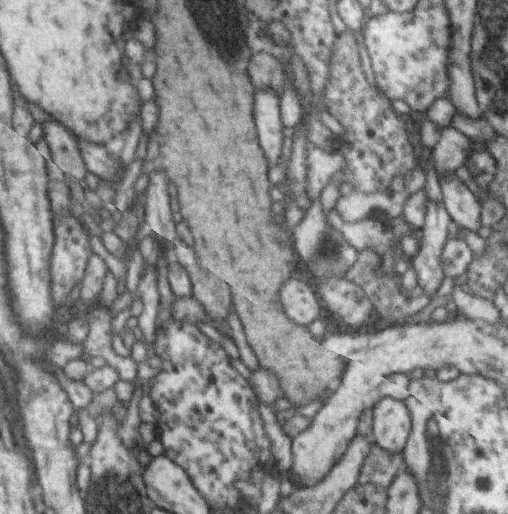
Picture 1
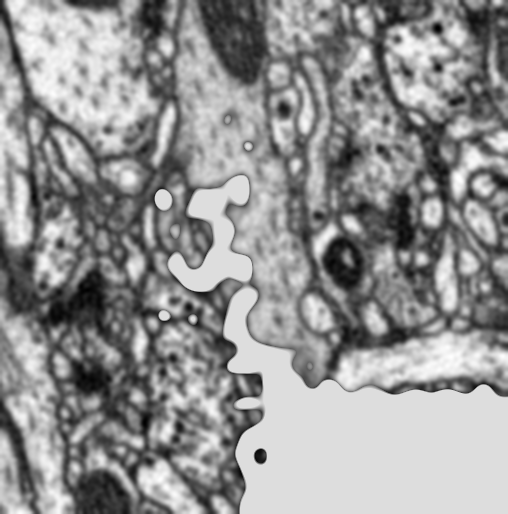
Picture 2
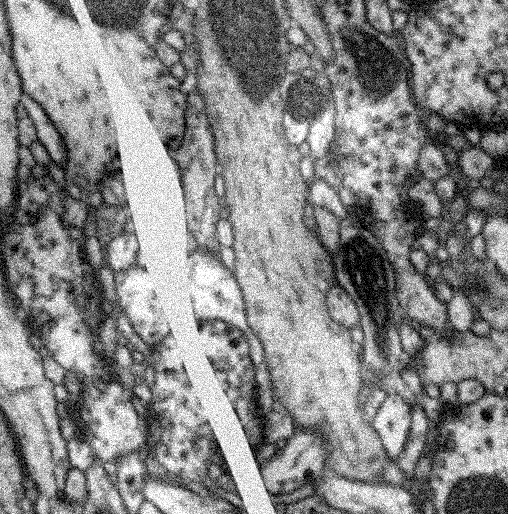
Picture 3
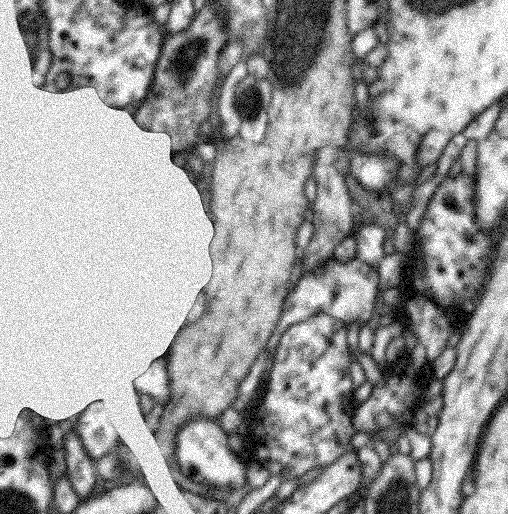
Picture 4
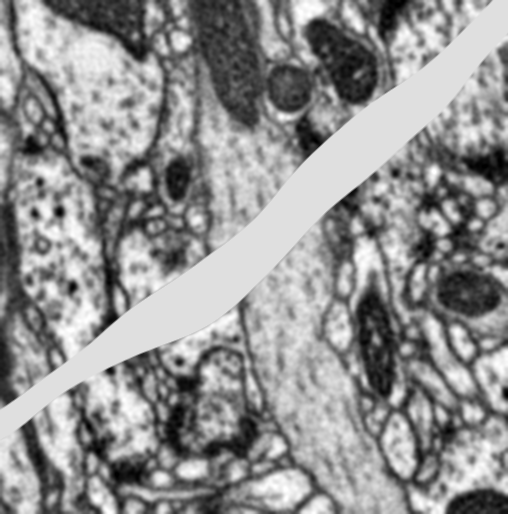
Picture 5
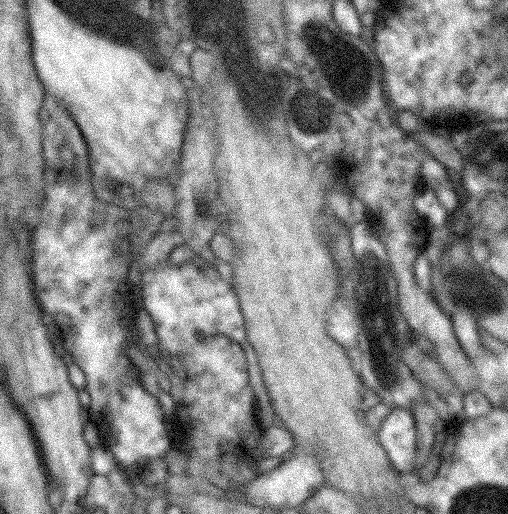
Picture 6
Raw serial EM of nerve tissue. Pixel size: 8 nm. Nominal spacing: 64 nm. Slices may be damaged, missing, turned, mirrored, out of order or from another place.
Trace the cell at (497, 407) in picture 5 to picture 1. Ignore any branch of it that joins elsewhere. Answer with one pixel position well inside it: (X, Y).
(477, 348)

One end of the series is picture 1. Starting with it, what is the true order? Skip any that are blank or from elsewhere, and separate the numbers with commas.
1, 2, 4, 3, 6, 5

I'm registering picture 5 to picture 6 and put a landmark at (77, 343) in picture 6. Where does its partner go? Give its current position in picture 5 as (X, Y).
(57, 327)

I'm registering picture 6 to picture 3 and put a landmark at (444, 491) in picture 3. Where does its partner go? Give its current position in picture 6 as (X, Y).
(449, 502)

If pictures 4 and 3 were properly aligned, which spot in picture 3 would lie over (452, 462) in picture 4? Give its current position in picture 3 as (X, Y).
(42, 468)

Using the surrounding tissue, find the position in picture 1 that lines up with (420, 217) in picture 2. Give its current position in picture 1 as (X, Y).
(406, 208)

